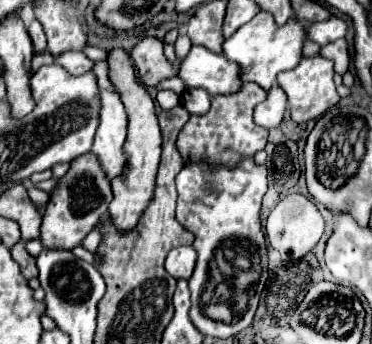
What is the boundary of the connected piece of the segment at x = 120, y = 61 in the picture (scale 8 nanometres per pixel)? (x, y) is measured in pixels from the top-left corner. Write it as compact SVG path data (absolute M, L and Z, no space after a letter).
M113 49L109 51L109 69L111 69L111 81L115 83L127 115L129 115L129 135L125 143L125 151L129 155L129 165L125 167L123 175L113 179L113 201L109 203L109 215L111 223L121 231L131 231L137 227L141 215L145 213L147 203L153 199L155 191L155 177L157 177L157 165L159 165L159 155L161 155L161 131L157 125L157 115L155 115L155 105L147 93L147 89L137 83L135 79L135 69L131 63L131 57L123 49Z

